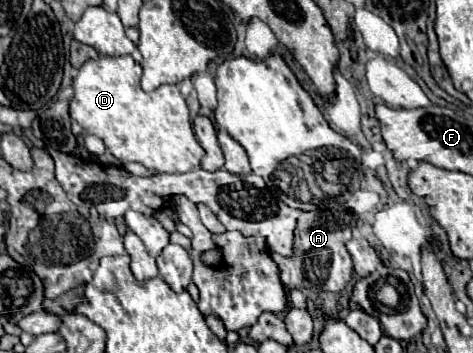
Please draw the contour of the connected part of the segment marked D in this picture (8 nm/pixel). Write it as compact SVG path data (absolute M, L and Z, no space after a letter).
M132 55L88 59L78 69L78 75L72 81L74 97L70 101L70 117L78 121L88 135L96 135L98 139L102 139L106 149L122 163L138 161L144 167L160 173L188 173L192 169L198 169L204 151L200 151L200 143L196 141L190 127L188 107L184 97L180 95L178 85L162 85L160 89L146 93L140 89L140 75L142 67L138 61L132 59Z

